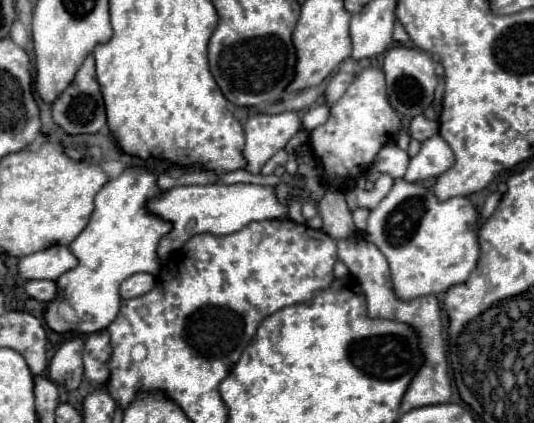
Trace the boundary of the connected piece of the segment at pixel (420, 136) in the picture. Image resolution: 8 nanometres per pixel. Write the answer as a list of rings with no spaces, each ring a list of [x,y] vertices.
[[[414,116],[412,122],[410,122],[410,136],[424,142],[426,138],[438,134],[438,128],[440,128],[438,120],[428,120],[424,116]]]

